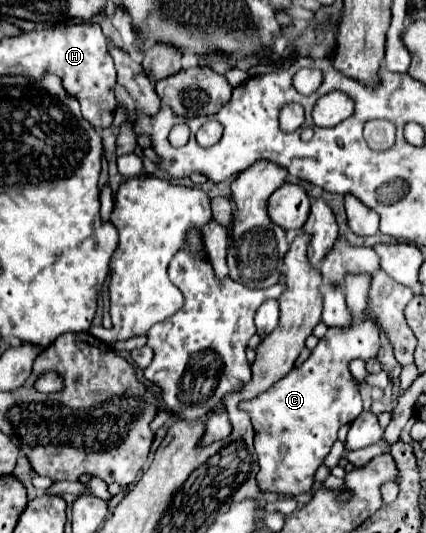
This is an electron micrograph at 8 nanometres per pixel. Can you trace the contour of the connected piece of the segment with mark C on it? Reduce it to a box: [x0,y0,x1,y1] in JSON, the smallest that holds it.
[242,275,380,495]

